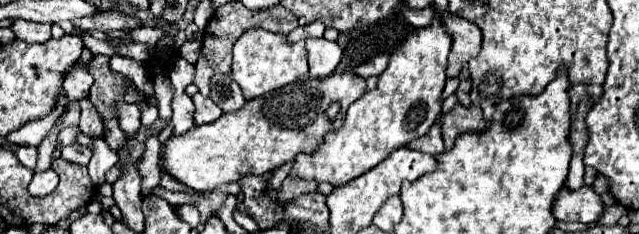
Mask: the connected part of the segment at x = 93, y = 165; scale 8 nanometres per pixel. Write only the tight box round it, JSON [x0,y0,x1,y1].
[88,137,118,185]

